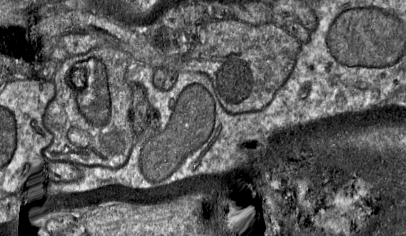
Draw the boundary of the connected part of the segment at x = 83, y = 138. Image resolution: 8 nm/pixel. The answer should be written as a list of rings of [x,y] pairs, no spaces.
[[[102,45],[86,54],[68,56],[61,62],[51,78],[54,97],[43,115],[43,124],[53,139],[39,155],[39,166],[72,163],[119,168],[127,162],[137,136],[131,122],[132,85],[127,81],[127,71],[133,63],[129,54],[113,45]]]

